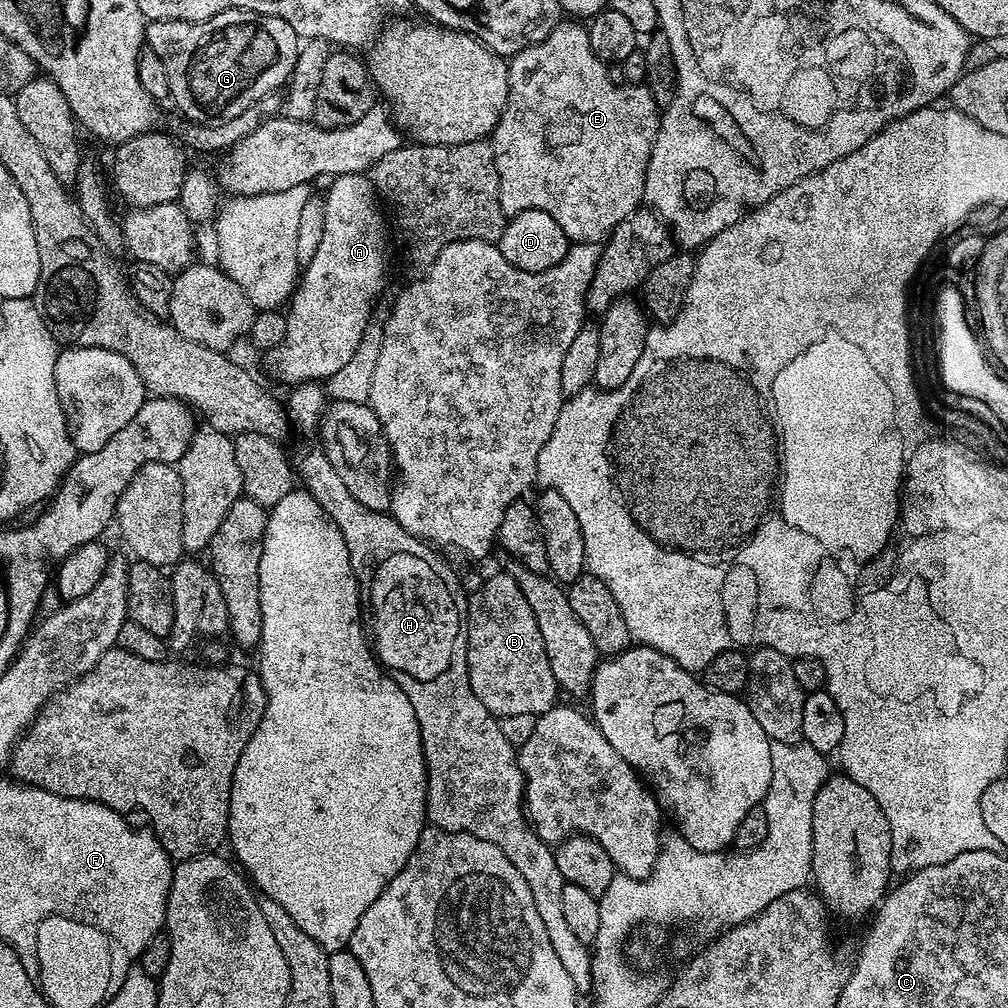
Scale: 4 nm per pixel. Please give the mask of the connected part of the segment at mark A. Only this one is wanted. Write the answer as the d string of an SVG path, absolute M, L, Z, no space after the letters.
M358 172L335 177L329 184L332 185L328 193L322 196L326 230L322 230L322 243L308 263L312 267L312 332L292 332L292 336L286 336L280 345L267 353L273 374L285 380L288 386L324 382L354 357L372 315L373 303L386 287L388 232L384 229L384 216L380 213L375 184L367 175Z

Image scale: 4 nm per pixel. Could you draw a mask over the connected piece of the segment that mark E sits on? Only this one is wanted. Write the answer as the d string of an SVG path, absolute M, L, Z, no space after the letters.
M567 22L556 24L554 30L550 30L550 34L546 34L546 38L542 38L537 44L526 46L508 60L508 97L504 102L504 109L500 112L498 122L490 133L490 143L494 154L494 166L498 174L497 196L500 199L500 211L504 213L505 217L516 216L522 210L542 210L546 214L550 214L550 218L554 218L561 233L567 239L569 236L569 241L591 246L591 244L599 245L601 242L607 241L609 234L618 226L618 222L622 222L622 218L626 218L633 210L641 207L644 199L646 170L652 157L656 131L660 129L661 113L647 87L629 86L624 82L615 84L608 77L609 65L600 60L598 54L594 54L594 50L590 46L587 27L580 22L572 23L576 24L567 24Z

